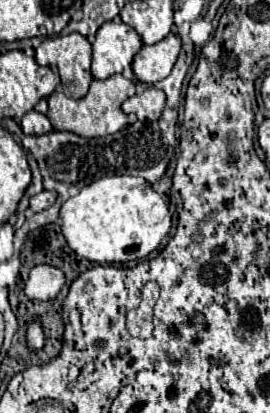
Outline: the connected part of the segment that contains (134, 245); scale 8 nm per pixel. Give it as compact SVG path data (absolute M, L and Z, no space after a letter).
M112 175L94 181L60 209L60 229L68 247L94 263L130 263L152 253L170 231L170 213L162 197L142 177Z

